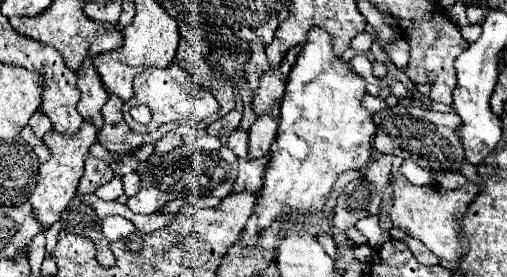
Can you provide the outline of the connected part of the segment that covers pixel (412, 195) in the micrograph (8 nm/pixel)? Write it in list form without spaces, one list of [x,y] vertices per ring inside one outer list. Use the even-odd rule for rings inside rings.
[[[400,172],[394,180],[394,204],[390,210],[392,226],[406,230],[410,236],[422,240],[428,250],[432,250],[438,258],[444,260],[460,260],[466,252],[466,240],[458,228],[458,216],[464,214],[470,198],[474,198],[478,186],[474,182],[466,182],[462,188],[448,190],[442,186],[414,186]]]

